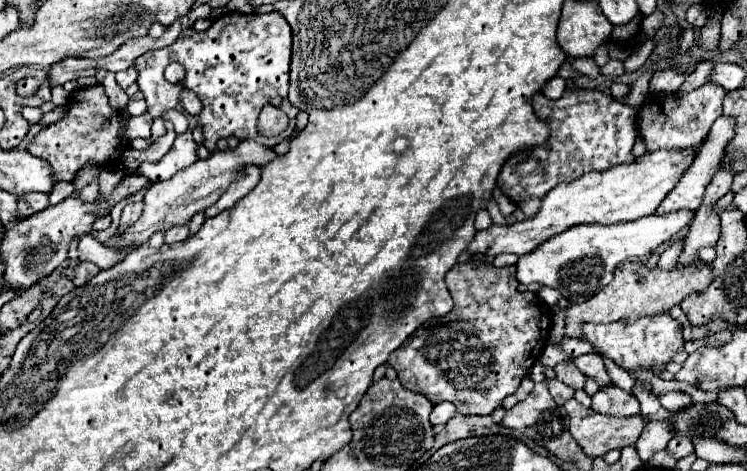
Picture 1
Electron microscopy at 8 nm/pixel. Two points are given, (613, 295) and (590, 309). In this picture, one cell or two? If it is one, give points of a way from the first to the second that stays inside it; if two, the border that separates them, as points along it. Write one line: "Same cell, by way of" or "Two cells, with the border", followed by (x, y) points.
Same cell, by way of (603, 303)

